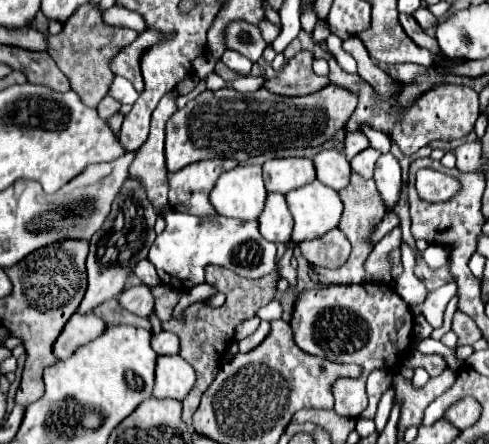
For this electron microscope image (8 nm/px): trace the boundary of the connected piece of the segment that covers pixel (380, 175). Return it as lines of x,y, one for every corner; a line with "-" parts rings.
382,154
374,166
374,182
386,202
386,212
394,210
400,188
402,188
402,176
400,176
400,164
392,154

